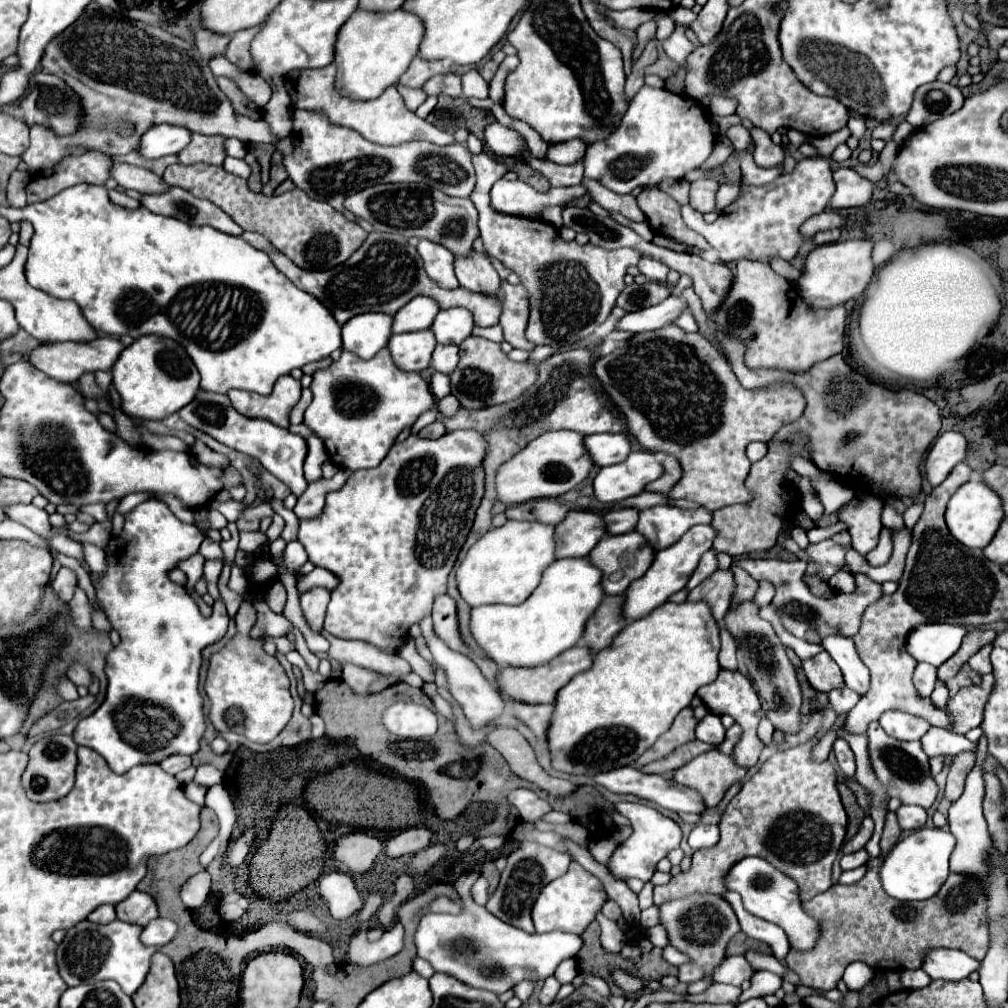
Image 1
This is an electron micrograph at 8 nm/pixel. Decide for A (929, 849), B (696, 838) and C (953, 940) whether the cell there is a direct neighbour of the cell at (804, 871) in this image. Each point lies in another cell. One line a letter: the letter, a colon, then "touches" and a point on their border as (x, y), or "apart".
A: apart
B: touches (715, 844)
C: touches (818, 894)

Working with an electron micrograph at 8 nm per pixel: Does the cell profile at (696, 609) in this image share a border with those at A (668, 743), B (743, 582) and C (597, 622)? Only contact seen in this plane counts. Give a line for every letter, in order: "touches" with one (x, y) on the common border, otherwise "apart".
A: touches (660, 735)
B: apart
C: touches (612, 639)

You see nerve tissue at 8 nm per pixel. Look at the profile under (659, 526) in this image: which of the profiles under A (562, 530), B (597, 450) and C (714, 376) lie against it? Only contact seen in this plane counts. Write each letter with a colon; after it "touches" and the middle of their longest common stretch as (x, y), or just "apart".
A: apart
B: apart
C: touches (705, 508)

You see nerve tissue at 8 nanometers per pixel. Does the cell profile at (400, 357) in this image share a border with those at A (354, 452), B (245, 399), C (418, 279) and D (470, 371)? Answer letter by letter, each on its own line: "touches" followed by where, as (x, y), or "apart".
A: touches (396, 365)
B: apart
C: apart
D: apart

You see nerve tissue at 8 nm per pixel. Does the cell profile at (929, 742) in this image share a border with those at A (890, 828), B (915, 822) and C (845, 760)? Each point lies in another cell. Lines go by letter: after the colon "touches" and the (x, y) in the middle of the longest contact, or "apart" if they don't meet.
A: apart
B: apart
C: apart

